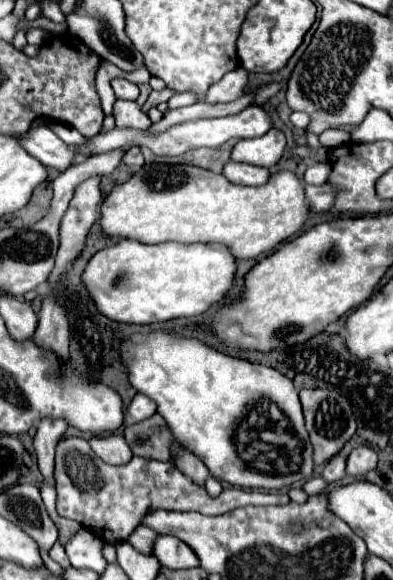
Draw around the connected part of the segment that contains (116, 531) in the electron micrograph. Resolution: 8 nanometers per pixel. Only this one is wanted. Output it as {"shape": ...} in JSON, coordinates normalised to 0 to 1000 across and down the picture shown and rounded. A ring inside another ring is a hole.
{"shape":[[[168,755],[153,759],[142,769],[142,845],[148,866],[142,879],[158,893],[204,900],[214,910],[249,917],[265,934],[290,938],[321,931],[326,921],[356,903],[356,893],[377,879],[448,879],[448,883],[509,883],[529,890],[555,890],[590,883],[611,872],[631,869],[733,869],[733,852],[718,848],[662,848],[662,845],[611,845],[585,841],[570,845],[560,855],[534,859],[519,838],[504,838],[478,821],[468,821],[438,797],[402,797],[402,793],[366,793],[341,786],[316,803],[275,803],[260,790],[249,790],[224,759],[214,755]],[[234,831],[260,831],[254,841],[234,845]],[[433,838],[433,841],[427,841]],[[280,924],[316,924],[316,928],[280,928]]]}

